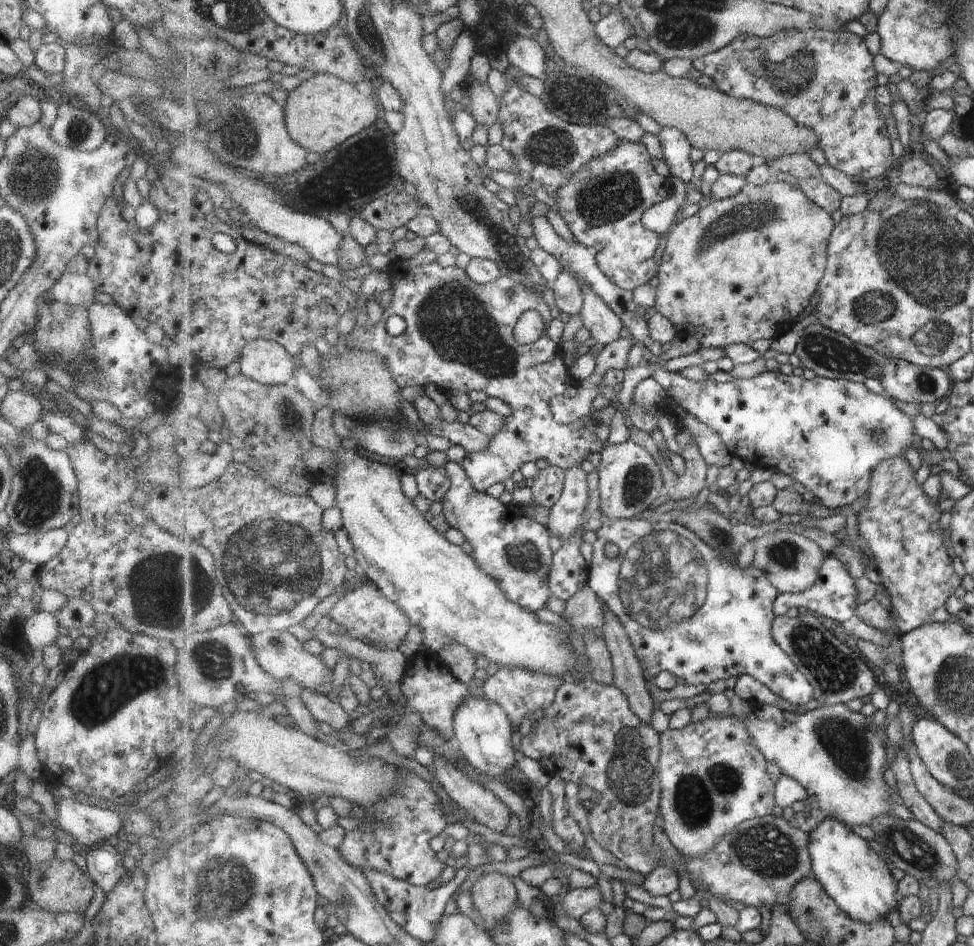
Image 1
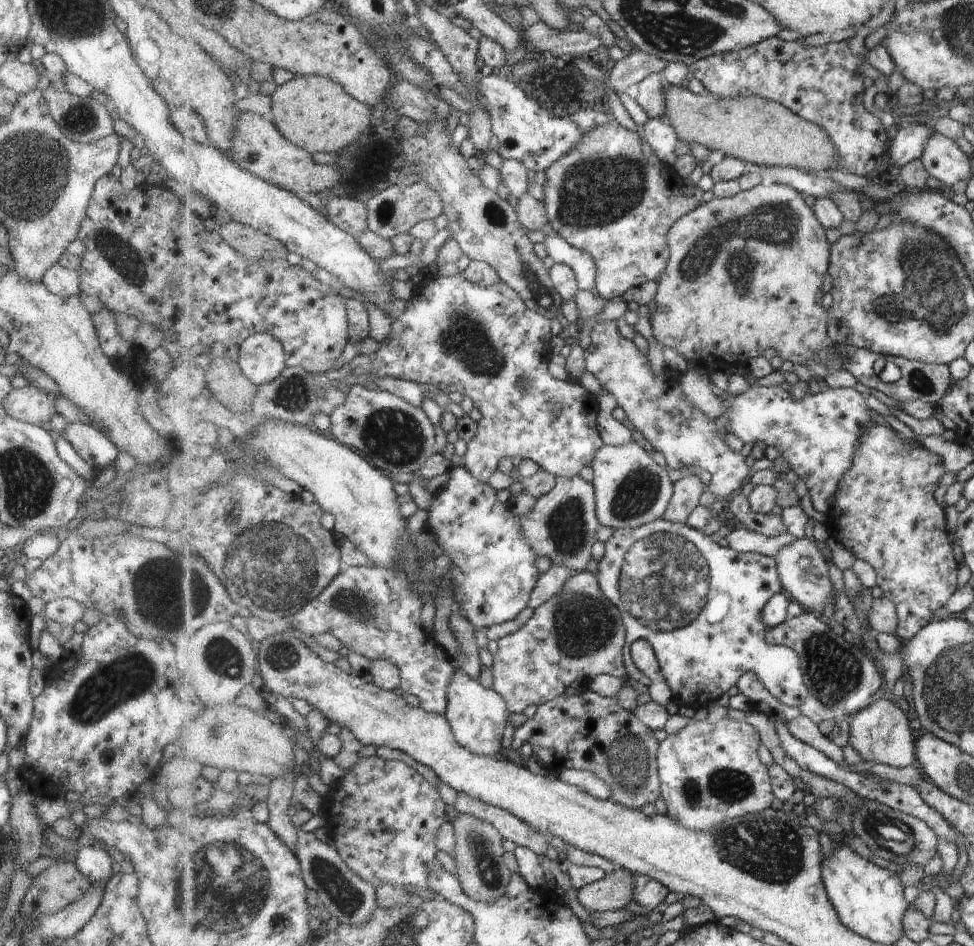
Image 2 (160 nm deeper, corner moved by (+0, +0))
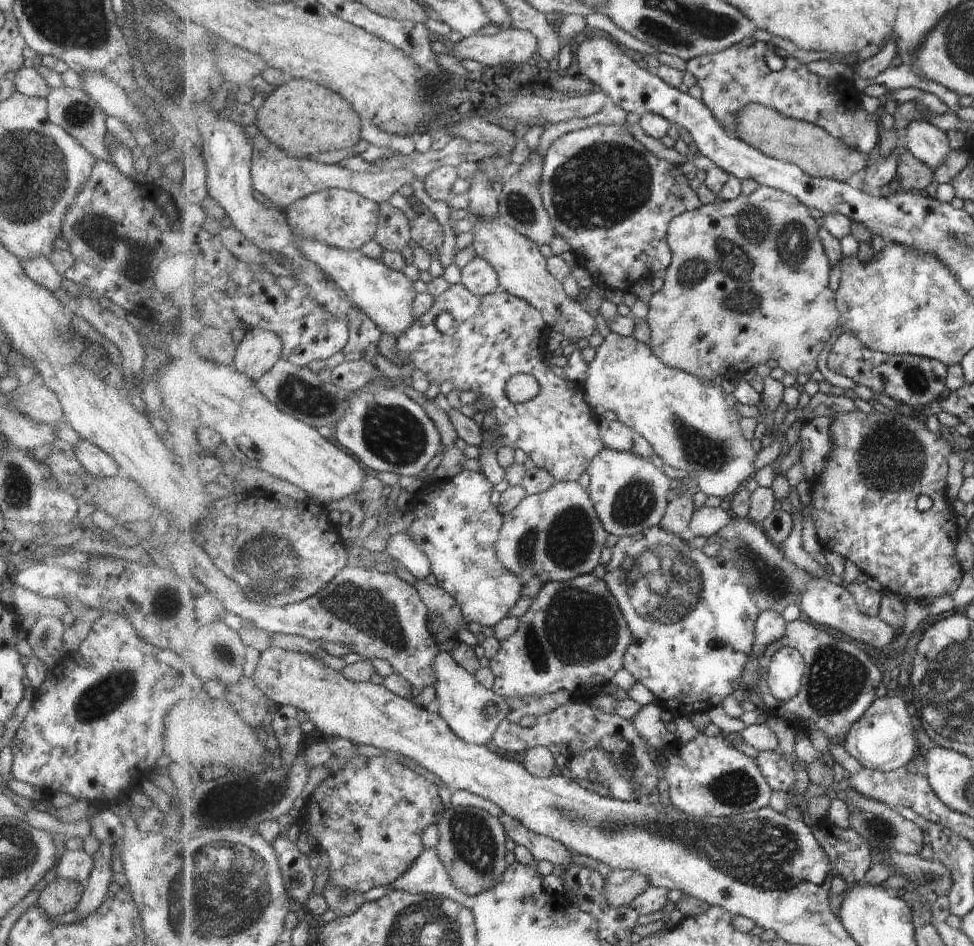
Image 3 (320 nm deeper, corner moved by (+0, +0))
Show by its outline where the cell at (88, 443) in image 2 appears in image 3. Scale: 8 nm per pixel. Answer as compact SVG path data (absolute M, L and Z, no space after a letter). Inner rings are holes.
M79 440L74 446L74 453L83 468L98 477L112 477L118 474L117 463L97 446Z

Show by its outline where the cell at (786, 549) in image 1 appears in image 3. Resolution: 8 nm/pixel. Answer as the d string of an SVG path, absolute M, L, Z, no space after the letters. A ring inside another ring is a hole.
M814 575L809 582L799 608L803 617L819 624L826 624L835 630L840 630L847 637L853 638L859 645L869 644L873 648L887 648L897 637L897 632L889 626L880 616L869 616L860 611L856 605L856 598L847 587L833 584L828 579L818 579Z

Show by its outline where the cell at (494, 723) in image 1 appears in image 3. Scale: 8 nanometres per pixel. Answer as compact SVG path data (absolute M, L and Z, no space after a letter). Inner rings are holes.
M441 652L435 660L435 690L439 700L439 713L455 731L456 736L467 742L485 745L492 742L497 727L507 719L509 705L505 697L488 689L475 675L465 670L448 652Z

